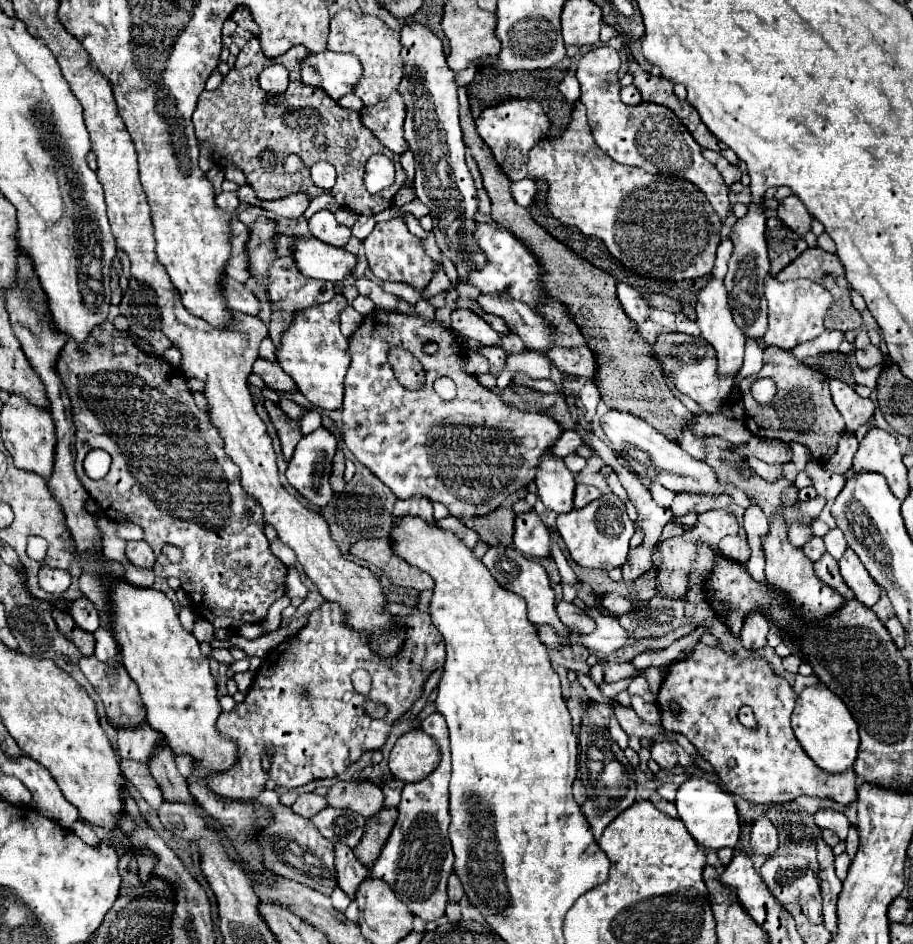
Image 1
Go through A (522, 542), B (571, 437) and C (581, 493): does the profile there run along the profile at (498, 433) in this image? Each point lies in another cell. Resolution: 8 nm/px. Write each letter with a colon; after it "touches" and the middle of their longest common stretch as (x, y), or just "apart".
A: apart
B: touches (557, 439)
C: apart

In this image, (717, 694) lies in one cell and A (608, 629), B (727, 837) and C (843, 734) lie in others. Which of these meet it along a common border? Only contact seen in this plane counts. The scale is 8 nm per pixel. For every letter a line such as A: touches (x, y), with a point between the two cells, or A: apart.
A: apart
B: touches (725, 789)
C: touches (805, 751)

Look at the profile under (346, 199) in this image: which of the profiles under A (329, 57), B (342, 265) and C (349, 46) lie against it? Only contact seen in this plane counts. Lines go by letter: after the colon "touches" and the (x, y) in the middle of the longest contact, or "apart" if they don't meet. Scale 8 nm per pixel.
A: touches (313, 85)
B: apart
C: touches (375, 136)

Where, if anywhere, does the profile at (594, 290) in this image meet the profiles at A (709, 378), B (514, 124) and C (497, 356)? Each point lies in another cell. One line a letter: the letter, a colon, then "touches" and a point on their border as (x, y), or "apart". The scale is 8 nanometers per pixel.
A: touches (655, 359)
B: touches (491, 152)
C: apart

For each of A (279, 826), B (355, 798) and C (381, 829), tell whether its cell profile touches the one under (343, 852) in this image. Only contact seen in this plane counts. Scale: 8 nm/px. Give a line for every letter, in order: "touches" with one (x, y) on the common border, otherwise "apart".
A: touches (334, 864)
B: apart
C: touches (358, 860)

